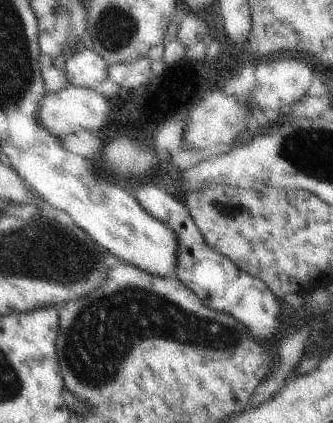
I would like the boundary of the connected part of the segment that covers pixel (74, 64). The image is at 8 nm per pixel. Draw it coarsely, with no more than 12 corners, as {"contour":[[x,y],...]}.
{"contour":[[94,48],[68,54],[70,85],[95,90],[109,66]]}

